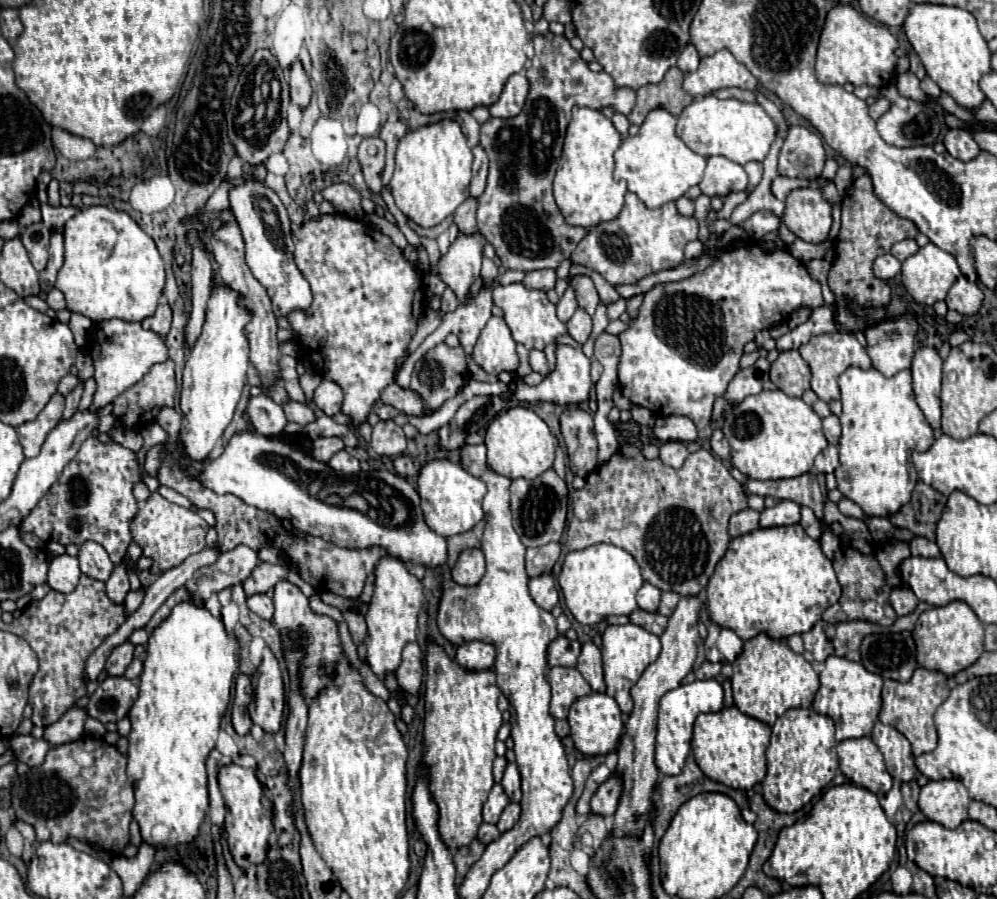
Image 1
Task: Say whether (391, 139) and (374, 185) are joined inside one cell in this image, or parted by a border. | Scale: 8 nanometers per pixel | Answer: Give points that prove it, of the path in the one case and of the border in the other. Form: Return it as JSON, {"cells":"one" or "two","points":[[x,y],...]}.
{"cells":"two","points":[[379,135],[379,137],[386,143],[385,168],[382,172],[381,177],[383,186]]}

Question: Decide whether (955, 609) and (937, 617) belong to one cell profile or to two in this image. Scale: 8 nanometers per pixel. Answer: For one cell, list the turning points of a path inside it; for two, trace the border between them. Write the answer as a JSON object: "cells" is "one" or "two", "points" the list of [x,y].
{"cells":"one","points":[[946,615]]}

